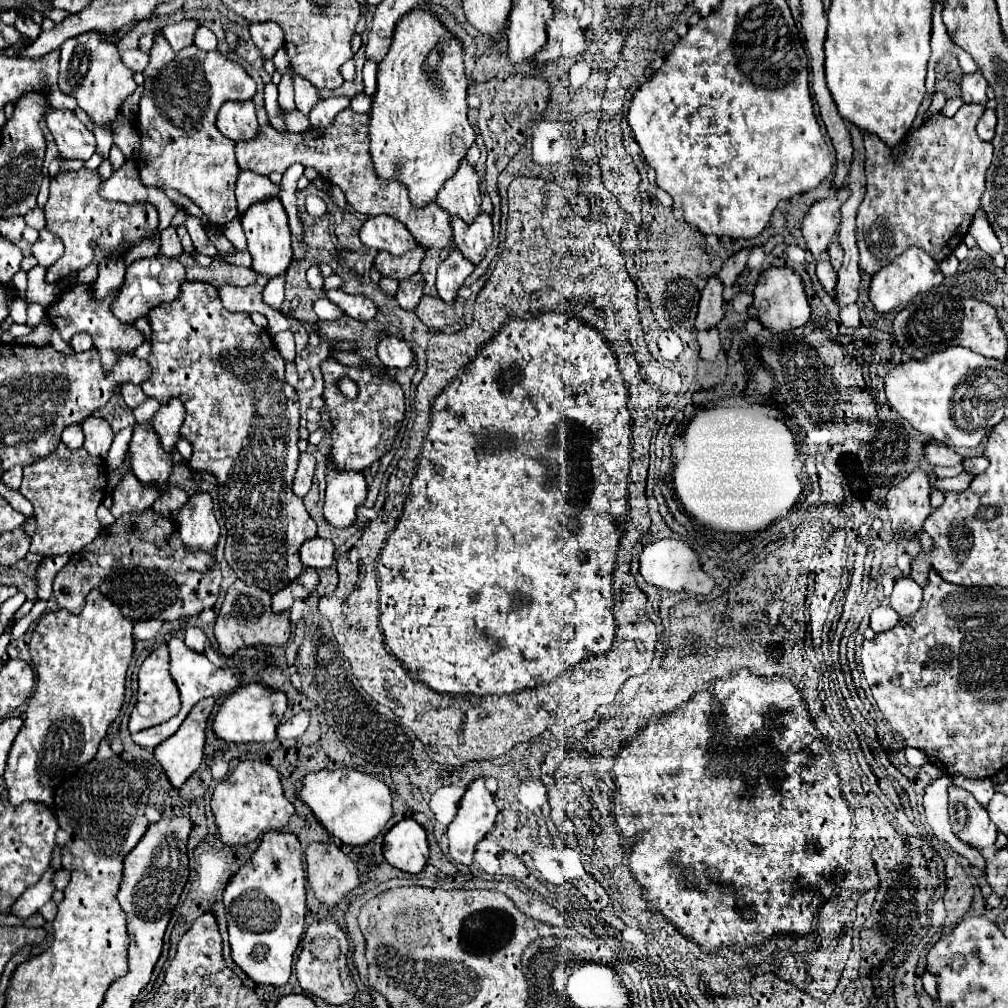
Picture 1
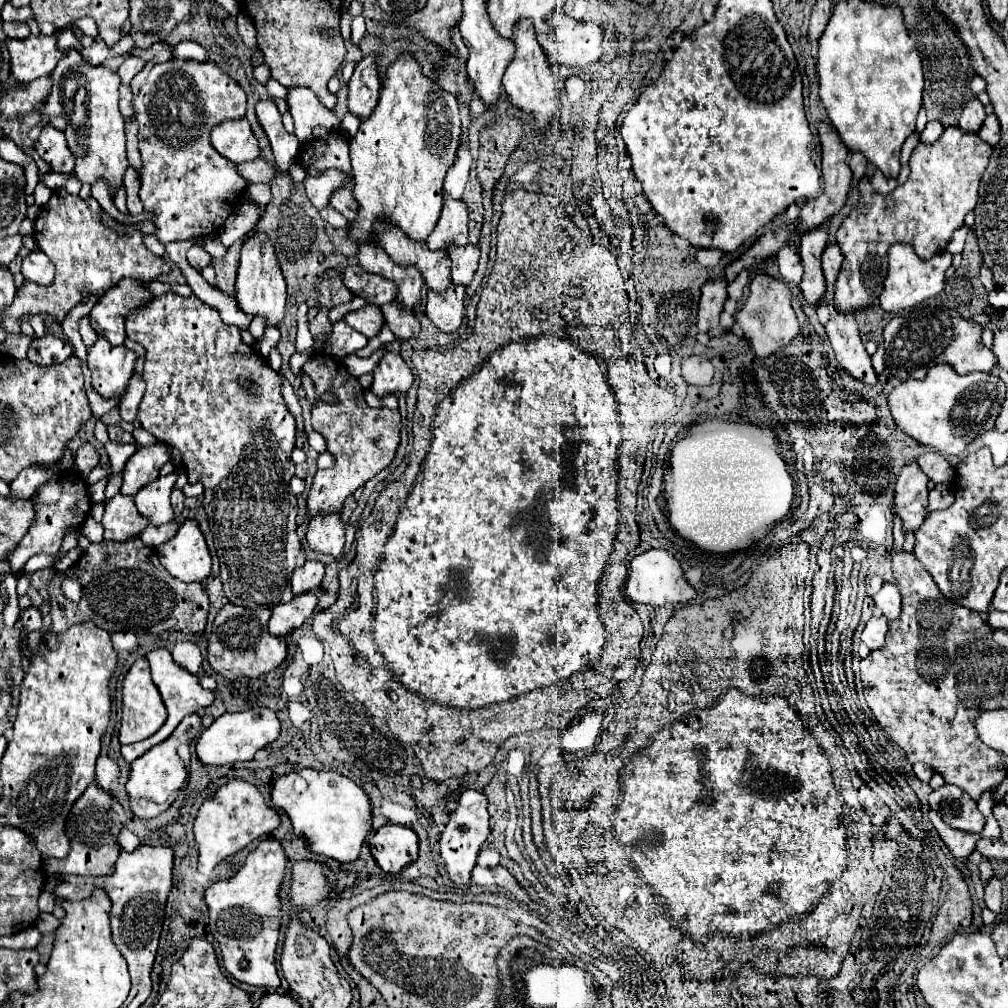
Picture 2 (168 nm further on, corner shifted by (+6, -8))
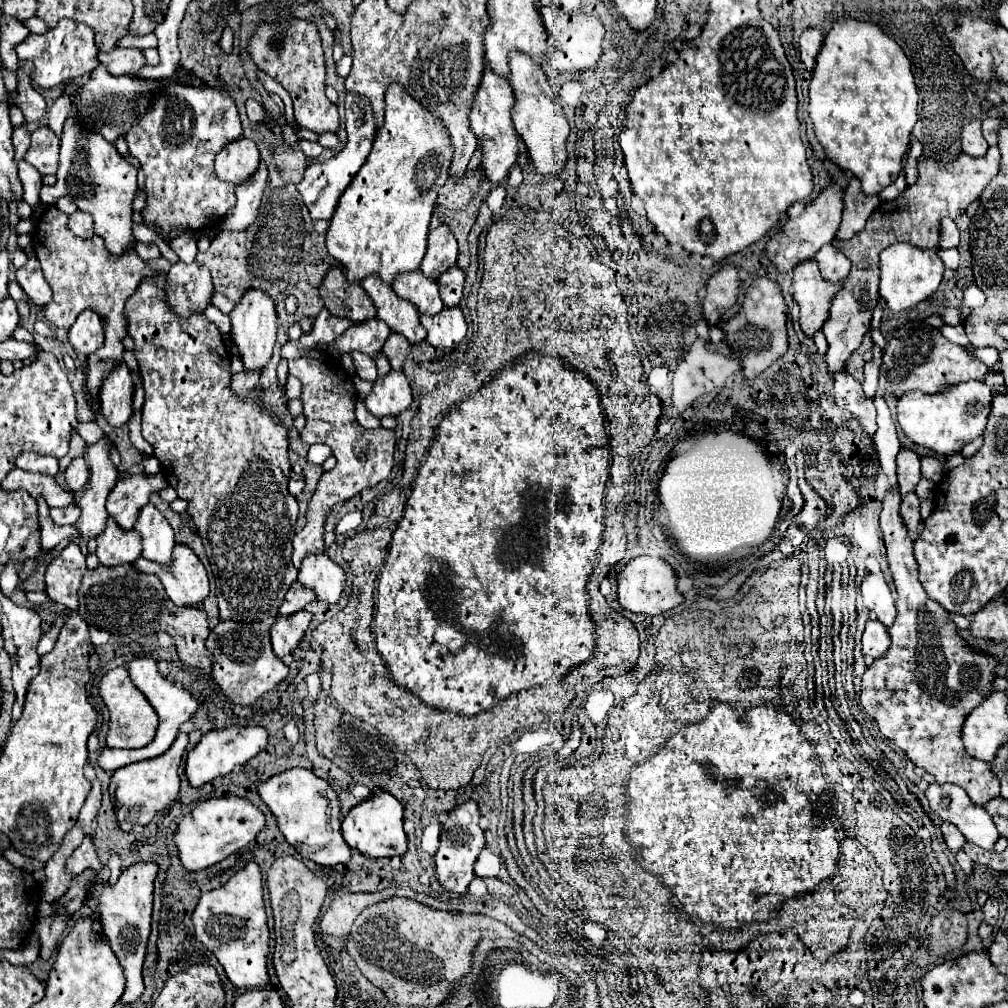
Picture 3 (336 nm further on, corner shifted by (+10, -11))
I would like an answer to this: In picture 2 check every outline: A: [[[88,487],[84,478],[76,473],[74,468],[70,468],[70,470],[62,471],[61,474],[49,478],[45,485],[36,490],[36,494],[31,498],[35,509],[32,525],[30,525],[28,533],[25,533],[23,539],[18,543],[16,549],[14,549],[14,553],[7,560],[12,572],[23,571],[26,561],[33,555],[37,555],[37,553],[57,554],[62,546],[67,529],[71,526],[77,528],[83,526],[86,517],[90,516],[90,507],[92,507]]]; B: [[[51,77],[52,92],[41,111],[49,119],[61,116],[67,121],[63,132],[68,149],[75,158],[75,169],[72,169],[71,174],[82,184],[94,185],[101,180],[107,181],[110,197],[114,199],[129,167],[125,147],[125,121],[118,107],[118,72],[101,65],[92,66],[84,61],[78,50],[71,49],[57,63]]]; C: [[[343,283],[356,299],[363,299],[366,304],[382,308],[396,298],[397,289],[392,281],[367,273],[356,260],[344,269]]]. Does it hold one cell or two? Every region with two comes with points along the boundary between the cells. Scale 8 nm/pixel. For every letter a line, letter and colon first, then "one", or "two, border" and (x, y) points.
A: one
B: one
C: one

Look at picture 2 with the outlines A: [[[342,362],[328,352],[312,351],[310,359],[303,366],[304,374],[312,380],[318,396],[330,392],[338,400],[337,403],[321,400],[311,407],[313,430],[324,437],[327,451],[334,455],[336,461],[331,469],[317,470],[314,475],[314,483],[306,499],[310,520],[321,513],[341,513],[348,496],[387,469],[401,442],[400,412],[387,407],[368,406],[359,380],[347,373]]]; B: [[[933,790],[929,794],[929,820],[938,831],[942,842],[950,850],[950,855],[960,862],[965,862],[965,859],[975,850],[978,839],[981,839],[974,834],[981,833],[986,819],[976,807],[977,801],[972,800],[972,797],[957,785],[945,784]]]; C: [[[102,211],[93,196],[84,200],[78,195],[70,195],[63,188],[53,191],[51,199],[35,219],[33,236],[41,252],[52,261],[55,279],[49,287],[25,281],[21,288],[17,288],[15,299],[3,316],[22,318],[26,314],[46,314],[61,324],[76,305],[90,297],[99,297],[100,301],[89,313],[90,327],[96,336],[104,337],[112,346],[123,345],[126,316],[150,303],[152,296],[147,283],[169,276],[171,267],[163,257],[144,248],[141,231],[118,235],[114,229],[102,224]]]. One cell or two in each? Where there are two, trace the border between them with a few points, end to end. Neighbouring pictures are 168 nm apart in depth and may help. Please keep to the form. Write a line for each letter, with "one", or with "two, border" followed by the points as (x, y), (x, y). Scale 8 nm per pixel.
A: one
B: two, border (930, 810), (935, 811), (953, 827), (974, 833)
C: two, border (146, 284), (132, 278), (122, 279), (114, 286), (111, 286), (101, 298)

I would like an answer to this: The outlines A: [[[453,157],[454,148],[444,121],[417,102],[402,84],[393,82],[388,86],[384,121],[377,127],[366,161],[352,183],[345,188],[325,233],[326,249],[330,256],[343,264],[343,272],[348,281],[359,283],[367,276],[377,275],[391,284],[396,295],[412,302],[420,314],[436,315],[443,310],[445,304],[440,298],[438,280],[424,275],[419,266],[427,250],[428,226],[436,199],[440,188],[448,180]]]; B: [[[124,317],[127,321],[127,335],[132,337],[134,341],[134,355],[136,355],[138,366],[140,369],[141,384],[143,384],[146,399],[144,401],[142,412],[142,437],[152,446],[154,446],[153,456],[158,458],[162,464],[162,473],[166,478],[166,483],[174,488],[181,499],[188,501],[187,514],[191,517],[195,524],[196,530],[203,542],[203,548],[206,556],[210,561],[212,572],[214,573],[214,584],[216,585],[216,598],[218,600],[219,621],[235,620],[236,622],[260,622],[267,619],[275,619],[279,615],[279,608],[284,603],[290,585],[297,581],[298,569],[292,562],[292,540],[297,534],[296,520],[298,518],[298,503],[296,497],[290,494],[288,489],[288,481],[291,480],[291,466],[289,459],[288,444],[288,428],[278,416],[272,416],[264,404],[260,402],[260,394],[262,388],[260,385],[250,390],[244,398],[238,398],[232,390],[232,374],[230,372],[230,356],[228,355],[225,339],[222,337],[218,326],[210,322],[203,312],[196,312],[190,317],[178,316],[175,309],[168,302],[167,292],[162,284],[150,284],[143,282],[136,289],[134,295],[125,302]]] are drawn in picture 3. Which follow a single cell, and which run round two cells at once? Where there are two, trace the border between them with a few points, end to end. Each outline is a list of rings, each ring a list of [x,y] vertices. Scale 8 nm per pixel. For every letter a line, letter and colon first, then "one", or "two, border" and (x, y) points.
A: two, border (418, 268), (401, 271), (392, 280), (391, 284)
B: one

